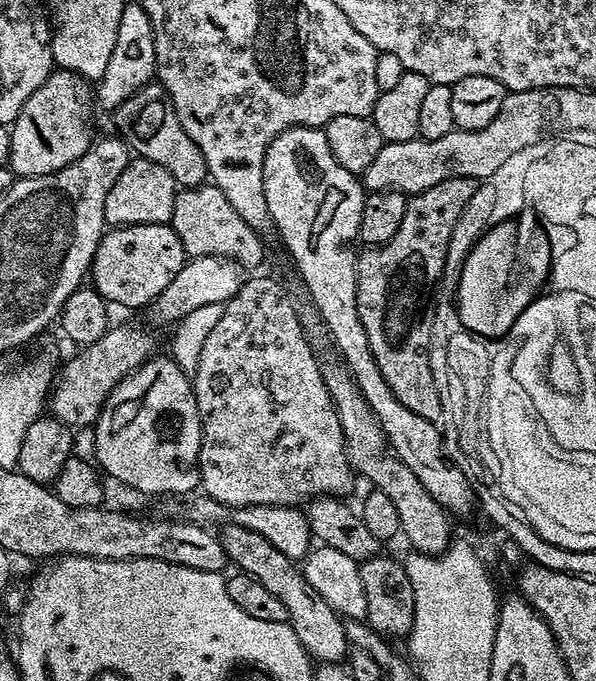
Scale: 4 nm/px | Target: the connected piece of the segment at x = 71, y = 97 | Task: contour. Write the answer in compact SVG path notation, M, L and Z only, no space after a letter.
M56 70L46 78L46 82L42 82L42 86L38 86L38 90L34 90L34 94L30 94L30 98L26 98L26 106L22 106L18 118L10 125L12 133L10 167L17 177L54 174L58 170L70 166L78 158L82 158L82 154L94 139L94 133L92 133L94 96L93 93L92 96L88 93L88 88L90 88L89 81L85 80L83 76Z

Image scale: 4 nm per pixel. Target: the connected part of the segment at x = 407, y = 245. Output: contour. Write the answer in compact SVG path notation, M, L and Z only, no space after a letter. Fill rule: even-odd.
M446 178L446 182L438 182L438 186L430 186L430 190L422 190L421 192L409 195L407 197L408 205L406 206L406 214L402 218L402 226L398 226L398 234L394 234L394 238L385 244L365 247L363 249L364 252L361 251L356 257L358 318L362 320L362 326L366 328L366 338L370 340L370 350L374 352L374 362L378 362L378 370L382 372L382 378L386 380L390 386L390 390L394 392L394 398L398 398L398 402L402 402L402 406L406 406L406 410L410 410L414 414L419 414L421 418L426 418L433 422L439 421L444 416L442 398L438 394L438 376L432 373L432 360L428 357L428 351L431 348L433 351L434 348L434 339L432 336L434 297L437 295L440 287L440 279L444 277L444 267L446 266L446 258L448 257L450 238L454 234L454 226L458 222L462 210L466 210L470 198L474 198L477 187L478 182L474 178Z

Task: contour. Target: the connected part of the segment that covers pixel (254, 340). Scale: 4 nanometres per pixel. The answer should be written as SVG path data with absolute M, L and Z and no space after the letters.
M252 274L245 279L244 284L228 299L224 305L222 318L218 318L218 326L206 337L202 345L202 354L198 357L198 370L191 373L192 393L196 396L196 405L200 415L200 482L203 495L214 498L228 508L245 508L259 504L282 504L285 506L300 506L305 502L323 497L325 494L336 494L344 484L344 468L346 457L344 455L344 435L342 422L338 422L336 404L326 390L326 382L322 378L321 361L316 360L312 353L312 344L309 333L305 332L300 324L300 313L297 305L288 301L288 292L276 280L268 276Z

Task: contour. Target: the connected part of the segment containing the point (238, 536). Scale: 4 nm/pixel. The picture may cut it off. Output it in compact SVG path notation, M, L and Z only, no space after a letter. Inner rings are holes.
M226 522L219 527L217 540L226 552L229 561L236 564L239 571L262 582L266 590L278 597L288 609L288 623L298 636L299 644L309 657L321 663L339 663L345 659L349 643L345 638L345 628L340 614L305 580L303 571L293 560L286 558L280 550L260 534L246 530L242 526Z

